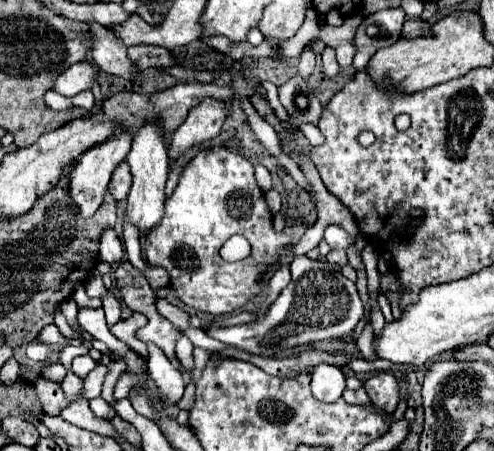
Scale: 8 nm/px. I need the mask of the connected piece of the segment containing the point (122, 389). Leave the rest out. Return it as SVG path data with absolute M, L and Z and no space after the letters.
M122 373L119 377L117 384L114 389L114 401L110 403L111 406L114 406L114 402L119 399L127 398L129 395L130 389L139 382L139 378L136 376L130 375L128 373Z

